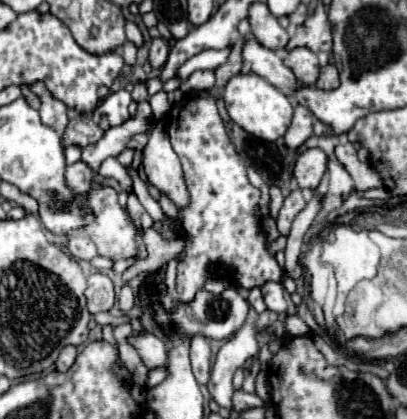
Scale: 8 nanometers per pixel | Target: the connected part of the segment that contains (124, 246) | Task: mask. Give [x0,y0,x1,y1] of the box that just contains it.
[82,186,138,260]

